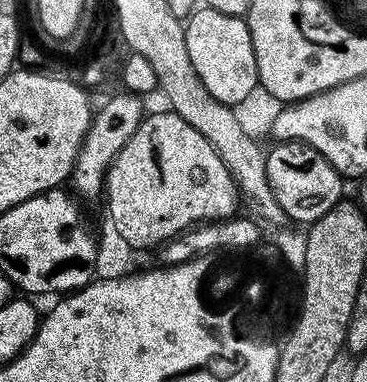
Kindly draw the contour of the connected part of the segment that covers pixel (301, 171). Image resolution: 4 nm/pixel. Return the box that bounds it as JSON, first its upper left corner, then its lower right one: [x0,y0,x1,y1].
[265,141,343,225]

